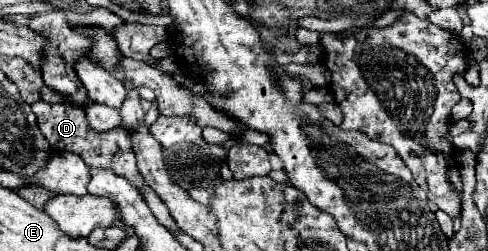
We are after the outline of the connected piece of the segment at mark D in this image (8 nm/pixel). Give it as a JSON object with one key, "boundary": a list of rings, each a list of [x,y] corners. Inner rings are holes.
{"boundary":[[[37,101],[37,103],[31,105],[31,109],[37,115],[37,123],[39,123],[39,129],[41,129],[43,137],[49,141],[49,145],[53,149],[73,151],[89,167],[113,169],[117,175],[127,177],[137,187],[137,177],[141,177],[141,173],[137,169],[137,161],[135,161],[135,155],[133,155],[133,149],[131,149],[131,131],[129,129],[117,127],[117,129],[99,133],[99,131],[89,127],[85,111],[77,109],[75,105],[69,105],[69,103],[51,105],[51,103],[45,103],[45,101]]]}

